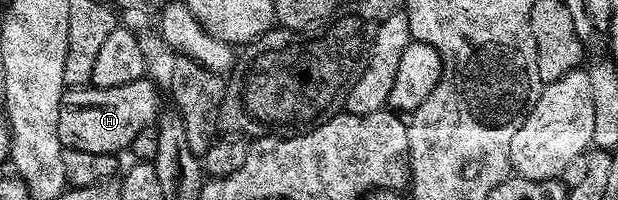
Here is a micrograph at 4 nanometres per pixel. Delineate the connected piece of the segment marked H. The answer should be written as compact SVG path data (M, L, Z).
M144 77L116 87L72 87L64 90L57 133L64 148L81 149L85 153L115 155L130 148L133 137L141 129L156 122L159 111L159 91Z

